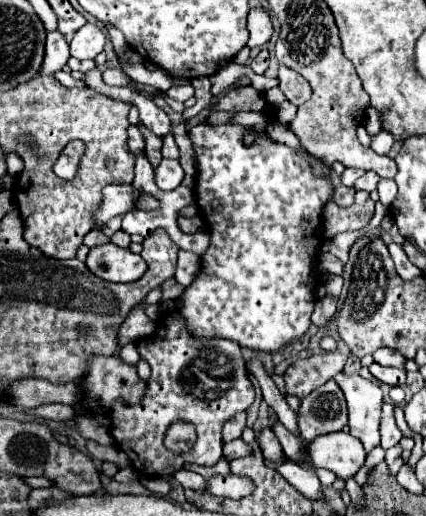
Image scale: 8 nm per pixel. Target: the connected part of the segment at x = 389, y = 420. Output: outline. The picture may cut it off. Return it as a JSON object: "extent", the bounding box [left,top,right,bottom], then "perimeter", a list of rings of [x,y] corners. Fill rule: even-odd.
{"extent":[381,403,401,449],"perimeter":[[[383,403],[383,417],[381,417],[381,447],[389,449],[393,445],[399,443],[401,439],[401,431],[395,425],[395,417],[393,417],[393,405],[391,403]]]}

